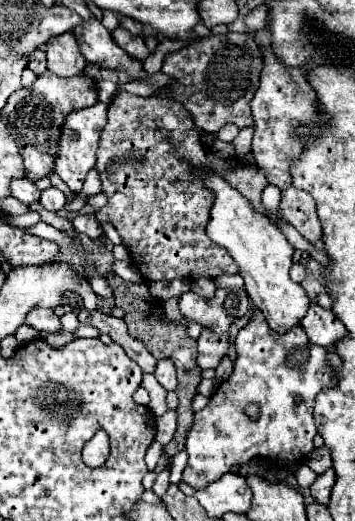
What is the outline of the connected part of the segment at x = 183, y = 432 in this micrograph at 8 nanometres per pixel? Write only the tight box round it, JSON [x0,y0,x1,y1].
[106,273,202,465]

